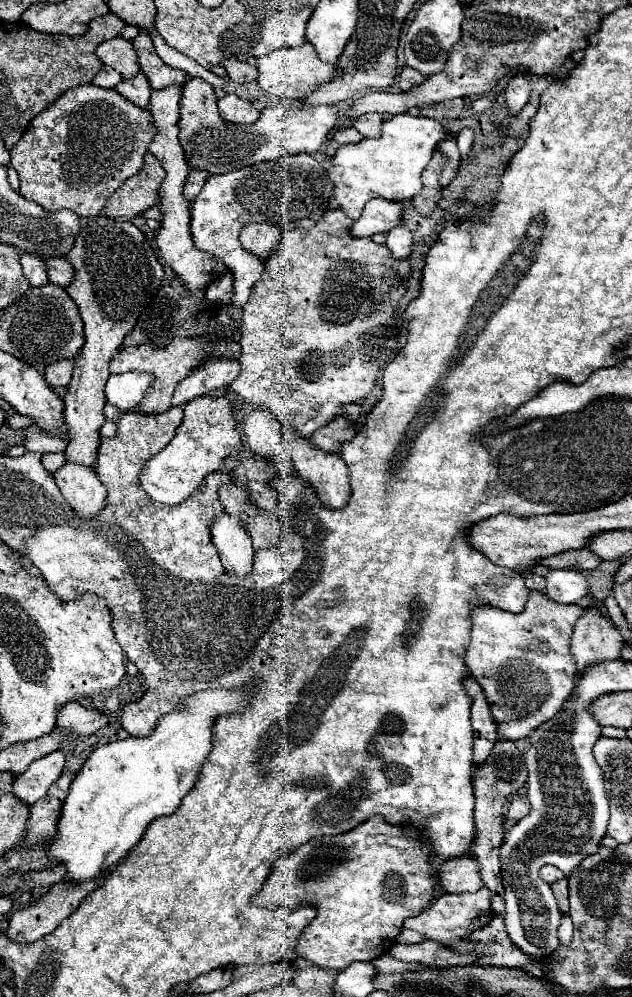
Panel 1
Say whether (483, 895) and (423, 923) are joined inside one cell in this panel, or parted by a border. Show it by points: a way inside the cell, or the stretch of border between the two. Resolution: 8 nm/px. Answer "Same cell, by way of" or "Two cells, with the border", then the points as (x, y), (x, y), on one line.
Same cell, by way of (471, 901), (446, 923)

